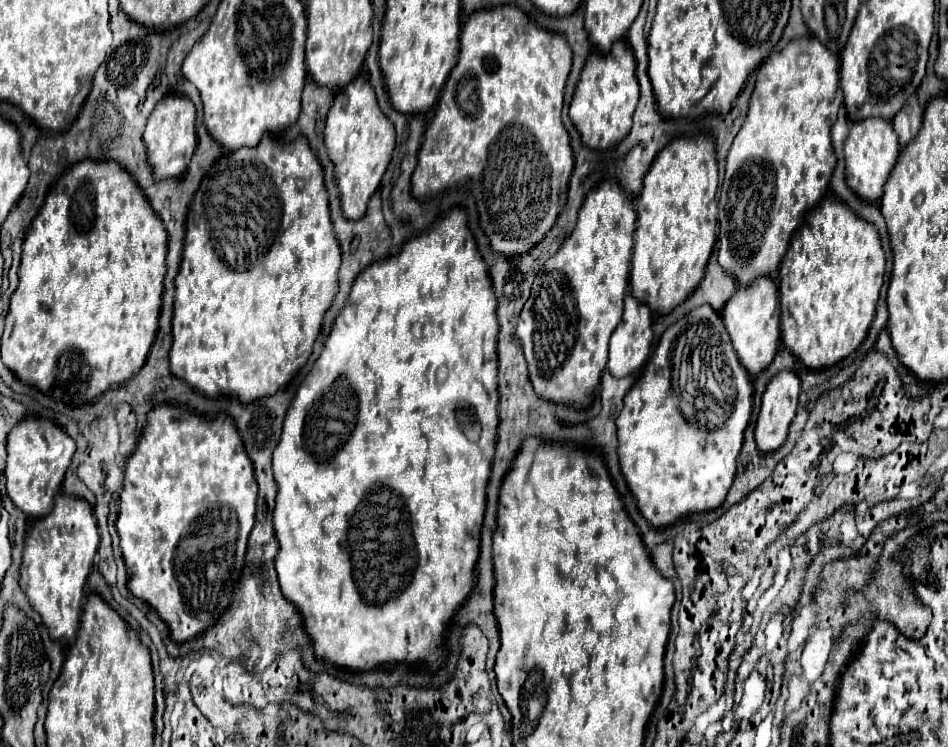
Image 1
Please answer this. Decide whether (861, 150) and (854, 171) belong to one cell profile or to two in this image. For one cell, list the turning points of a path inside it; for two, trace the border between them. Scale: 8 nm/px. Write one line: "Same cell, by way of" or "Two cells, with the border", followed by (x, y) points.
Same cell, by way of (861, 161)

